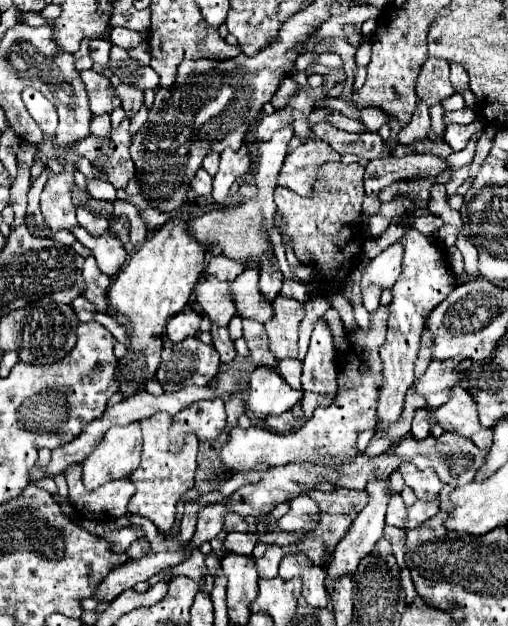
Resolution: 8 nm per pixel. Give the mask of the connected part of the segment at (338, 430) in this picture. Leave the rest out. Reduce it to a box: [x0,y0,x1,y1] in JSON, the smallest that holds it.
[220,307,388,473]

